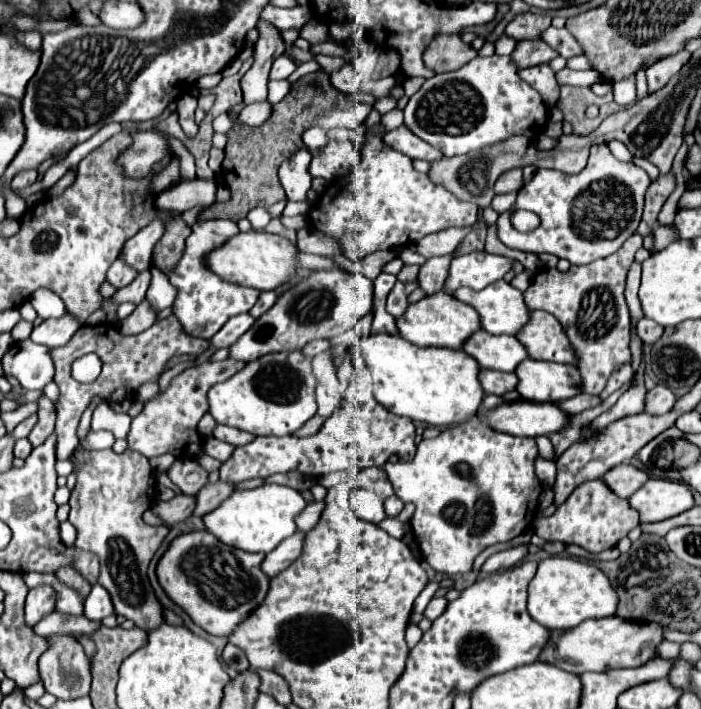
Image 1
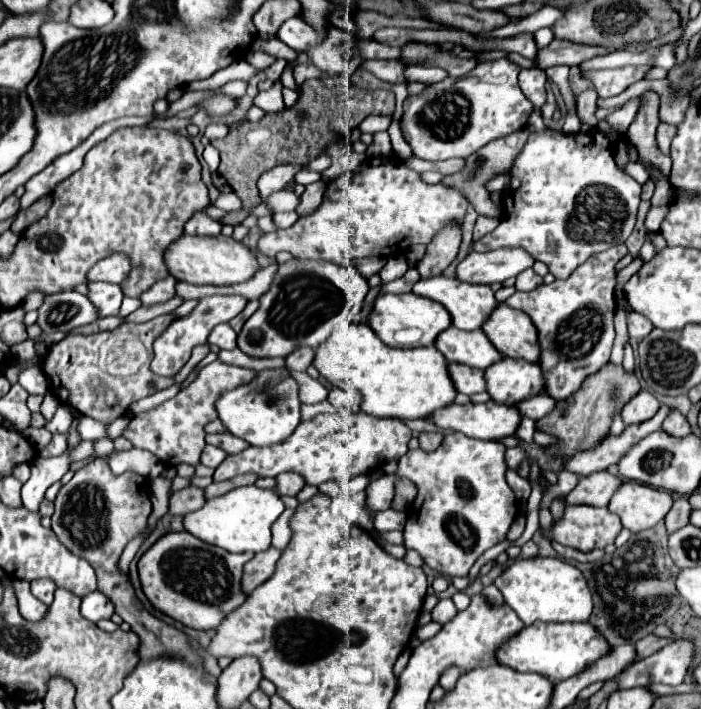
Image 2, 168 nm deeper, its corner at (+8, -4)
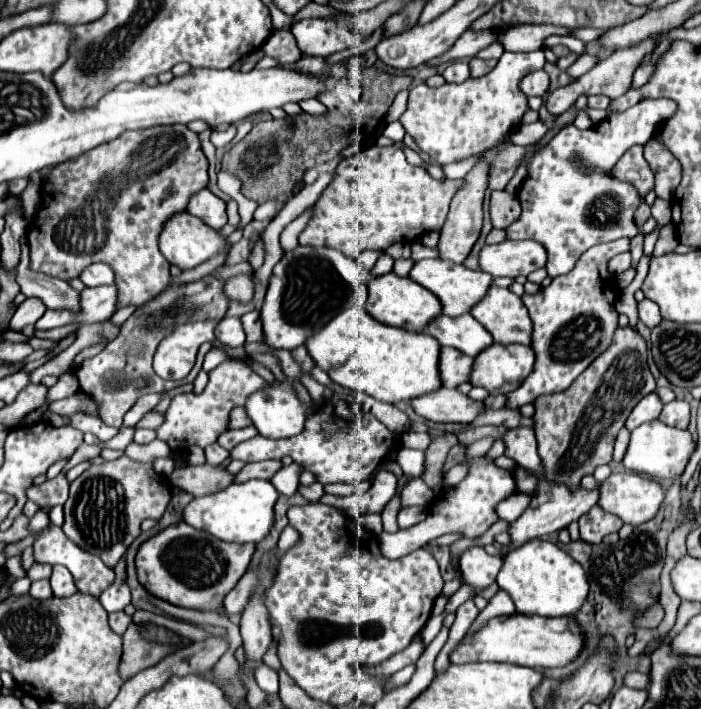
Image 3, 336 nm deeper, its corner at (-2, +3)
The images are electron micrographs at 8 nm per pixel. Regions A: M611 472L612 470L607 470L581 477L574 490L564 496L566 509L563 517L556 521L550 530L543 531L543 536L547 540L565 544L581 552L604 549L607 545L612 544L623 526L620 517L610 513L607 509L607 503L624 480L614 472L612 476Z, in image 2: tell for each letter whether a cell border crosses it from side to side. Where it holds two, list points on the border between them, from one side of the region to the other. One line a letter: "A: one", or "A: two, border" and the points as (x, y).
A: two, border (566, 507), (577, 504), (606, 507)

